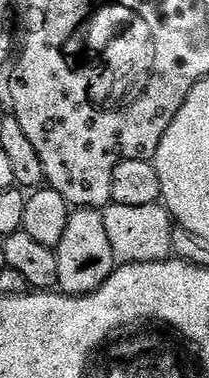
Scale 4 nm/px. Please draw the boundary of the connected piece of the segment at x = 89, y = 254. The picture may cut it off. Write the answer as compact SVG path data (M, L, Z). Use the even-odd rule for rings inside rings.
M75 209L74 212L72 212L69 223L65 223L65 235L61 235L61 243L55 249L55 254L57 255L57 279L59 280L57 289L58 292L66 293L68 297L84 297L93 291L97 291L105 282L107 282L109 275L115 272L117 268L117 262L113 255L113 246L110 245L109 235L105 232L105 219L103 218L102 212L98 209Z

